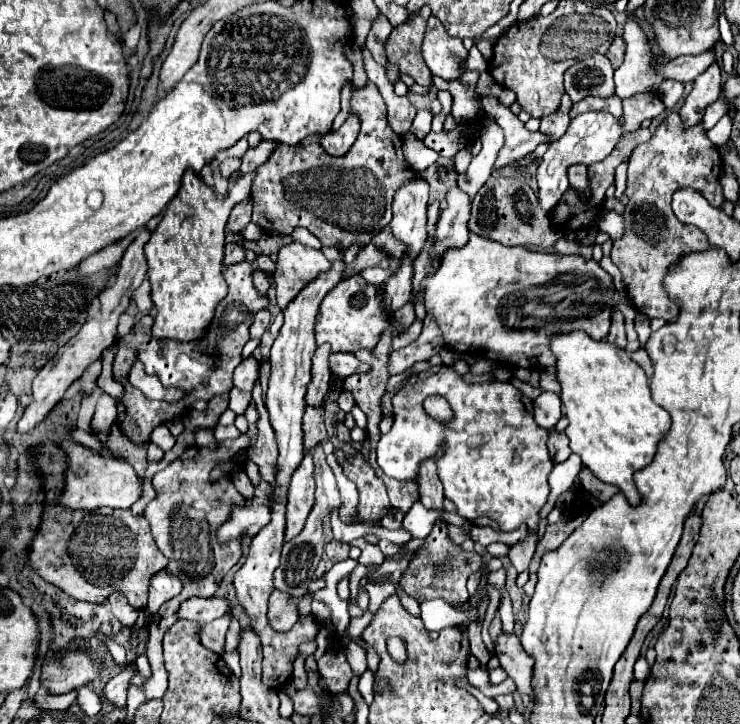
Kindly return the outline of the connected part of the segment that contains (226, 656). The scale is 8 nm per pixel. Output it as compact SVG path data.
M235 650L232 652L224 652L222 659L226 663L226 666L236 675L238 678L241 677L241 667L239 664L239 651Z

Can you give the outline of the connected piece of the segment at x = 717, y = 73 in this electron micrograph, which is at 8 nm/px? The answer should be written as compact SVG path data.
M716 61L712 63L712 67L708 67L708 71L704 71L704 75L698 75L694 79L694 87L680 109L680 117L684 119L686 127L692 127L698 121L702 121L704 109L720 97L720 89L722 89L722 69L720 63Z

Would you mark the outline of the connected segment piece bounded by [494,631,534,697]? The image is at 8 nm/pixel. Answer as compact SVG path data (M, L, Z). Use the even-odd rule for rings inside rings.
M502 631L494 643L494 655L500 661L500 667L514 679L520 693L528 693L532 697L532 657L524 651L520 637L516 633Z

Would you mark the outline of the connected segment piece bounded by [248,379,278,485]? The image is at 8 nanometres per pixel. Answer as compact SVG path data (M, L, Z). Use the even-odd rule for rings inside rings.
M256 379L256 387L252 389L252 399L256 403L258 409L258 441L248 447L248 455L250 461L254 461L260 469L260 475L266 483L274 485L274 465L276 465L276 441L274 441L274 431L268 419L268 411L262 399L262 387L260 387L260 379Z

